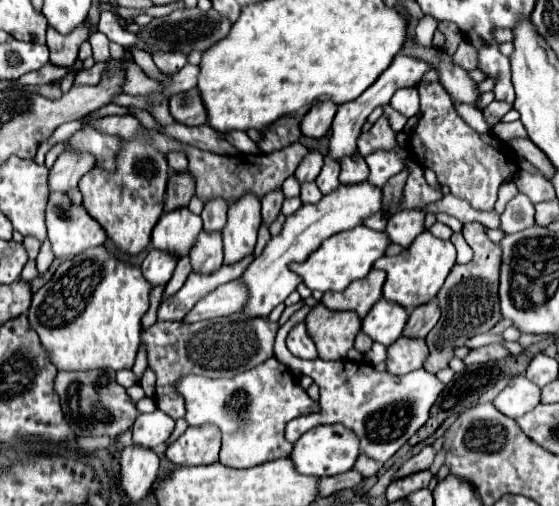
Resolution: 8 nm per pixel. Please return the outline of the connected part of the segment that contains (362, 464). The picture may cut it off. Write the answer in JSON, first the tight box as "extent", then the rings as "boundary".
{"extent":[354,456,382,478],"boundary":[[[358,456],[356,464],[354,464],[354,470],[360,472],[364,478],[368,478],[368,476],[372,476],[374,472],[378,472],[380,466],[382,466],[382,464],[378,464],[378,462],[374,462],[374,460],[366,458],[366,456]]]}

